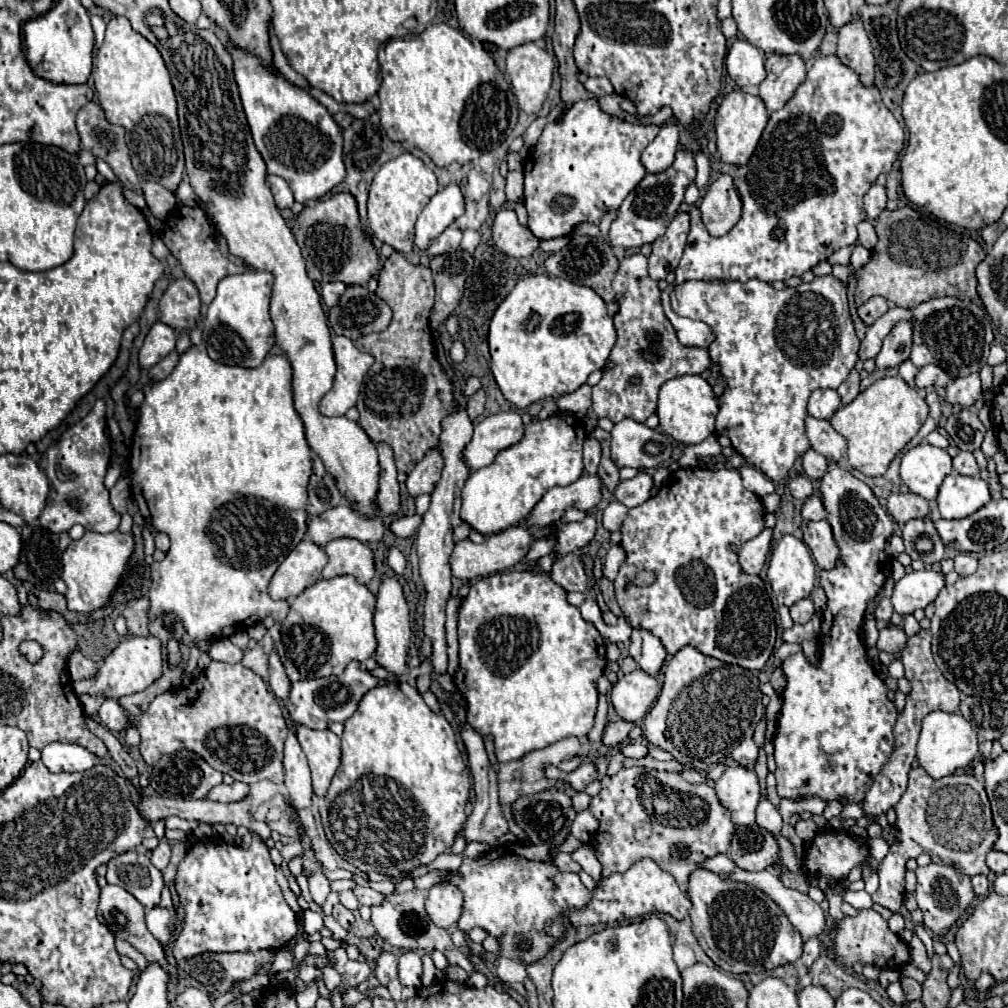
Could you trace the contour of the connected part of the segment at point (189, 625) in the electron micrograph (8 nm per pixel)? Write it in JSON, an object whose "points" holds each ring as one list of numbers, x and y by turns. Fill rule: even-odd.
{"points":[[190,346,182,356,174,372,160,382,152,382,142,388,144,402,140,406,140,418,138,418,130,446,130,478,132,478,132,496,140,506,140,514,150,526,152,536,164,532,168,534,172,546,170,552,162,562,152,564,152,586,148,592,150,598,150,620,156,616,162,616,164,612,176,614,184,622,184,630,192,640,218,640,226,638,234,632,246,630,250,626,250,620,264,620,266,616,272,616,274,622,282,622,288,614,288,602,286,600,274,600,268,594,270,578,274,576,276,568,282,564,282,560,302,542,306,534,306,504,308,504,308,480,312,474,312,450,304,436,304,424,300,414,294,408,294,396,292,396,292,368,284,354,280,356,266,356,266,360,258,368,242,368,242,366,226,366,220,362,214,362,206,346]]}

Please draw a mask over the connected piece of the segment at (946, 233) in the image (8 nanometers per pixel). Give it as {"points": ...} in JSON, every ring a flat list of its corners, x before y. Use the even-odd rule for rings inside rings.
{"points":[[910,206,894,212,884,210,876,218,874,228,878,234,878,244,872,248,872,258,866,266,854,272,856,306,862,306,874,296,882,296,902,308,914,308,926,300,944,296,954,296,960,300,976,296,974,270,986,256,976,240,938,224,936,218,924,216]]}

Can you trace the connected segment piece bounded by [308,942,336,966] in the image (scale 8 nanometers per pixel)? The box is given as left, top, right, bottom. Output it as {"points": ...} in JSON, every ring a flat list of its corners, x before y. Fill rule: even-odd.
{"points":[[314,942,314,944,310,944,308,954,310,954,310,956,324,956,324,958,328,960,328,966,334,966,334,964,336,964,336,960,328,954,328,950,324,948,324,944,322,944,322,942]]}

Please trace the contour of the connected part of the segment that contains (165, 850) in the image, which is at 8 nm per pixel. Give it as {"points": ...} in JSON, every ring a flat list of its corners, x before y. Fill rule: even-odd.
{"points":[[160,840,160,844,156,846,156,850,152,852,150,858,158,870,164,870,168,866,168,860,170,860,170,844,166,840]]}

